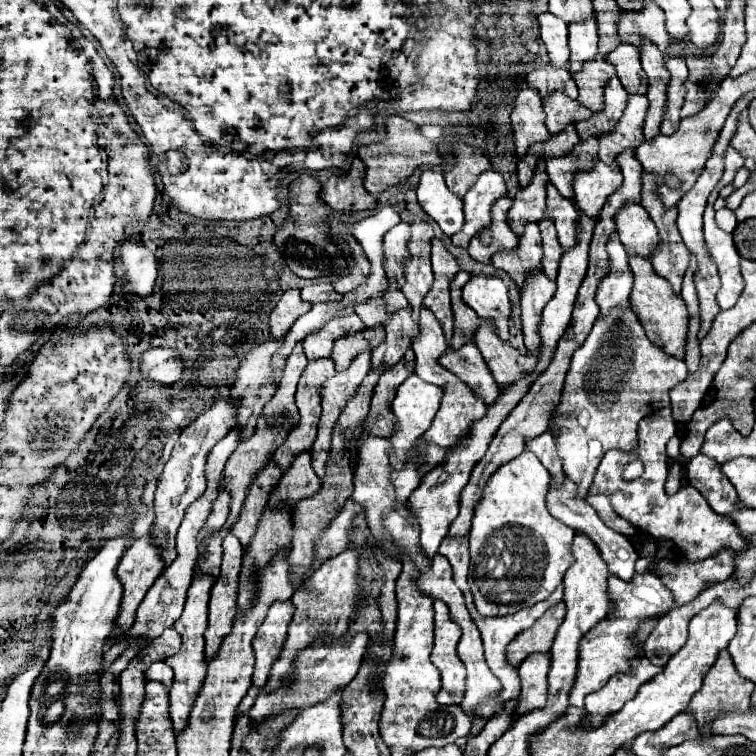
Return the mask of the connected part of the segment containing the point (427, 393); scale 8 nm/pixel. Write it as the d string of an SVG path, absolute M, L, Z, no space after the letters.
M411 375L409 379L405 379L399 389L397 389L397 395L391 403L393 407L393 413L395 413L395 431L391 433L389 441L393 445L393 451L391 451L391 465L395 469L401 469L401 465L405 463L405 455L407 451L413 447L413 441L417 437L421 437L429 427L431 427L431 421L439 409L439 403L441 403L441 397L443 397L443 391L441 387L433 385L433 383L427 383L423 379L419 379L417 375Z

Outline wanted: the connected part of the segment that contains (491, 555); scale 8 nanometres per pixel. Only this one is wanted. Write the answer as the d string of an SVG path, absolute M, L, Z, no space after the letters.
M525 449L519 457L501 465L483 491L469 533L469 585L475 607L485 617L517 613L547 599L573 565L571 543L575 531L549 513L549 483L549 471L533 451Z

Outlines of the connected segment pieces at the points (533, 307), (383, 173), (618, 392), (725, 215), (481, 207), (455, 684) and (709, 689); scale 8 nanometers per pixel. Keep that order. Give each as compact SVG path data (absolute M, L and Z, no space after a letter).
M539 267L533 271L527 271L527 277L521 289L521 321L523 321L523 335L525 335L525 345L529 353L537 353L539 349L539 343L541 343L537 335L539 315L553 293L555 293L555 281L547 279Z
M399 115L385 117L385 139L379 141L379 143L363 145L357 155L367 167L363 185L369 193L381 193L387 187L405 181L405 177L409 177L413 173L413 169L419 167L419 165L437 165L437 163L441 163L437 147L419 133L415 123L405 121Z
M631 309L613 311L595 321L585 343L573 353L561 403L557 407L557 413L561 413L555 419L557 431L551 431L557 441L565 475L577 485L579 499L587 497L593 475L607 451L637 451L637 423L655 409L671 405L669 391L685 377L685 363L649 343Z
M723 207L715 213L715 219L717 219L717 225L723 229L723 231L733 231L735 225L737 225L737 217L735 217L735 211L731 211L729 207Z
M489 169L489 171L483 171L479 175L479 179L465 193L465 199L463 199L465 201L465 225L463 225L463 229L457 235L451 237L453 245L467 247L469 239L481 227L489 225L491 205L505 191L507 191L505 189L505 181L503 181L503 177L501 177L499 171Z
M435 601L435 645L431 651L433 665L441 671L441 691L437 693L437 701L441 705L457 705L461 703L461 695L465 689L465 665L461 663L455 647L461 637L461 629L451 621L449 609L443 601Z
M723 649L723 651L719 651L715 665L703 677L703 687L693 695L687 711L697 715L697 723L709 723L709 719L713 719L713 715L719 715L721 711L747 711L753 689L755 689L753 681L743 679L737 673L737 669L733 667L731 655Z

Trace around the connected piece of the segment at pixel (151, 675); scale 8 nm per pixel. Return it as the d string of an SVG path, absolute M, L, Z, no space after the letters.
M155 661L151 663L151 667L145 671L145 679L147 681L157 681L163 687L171 687L173 683L173 669L167 667L163 661Z

